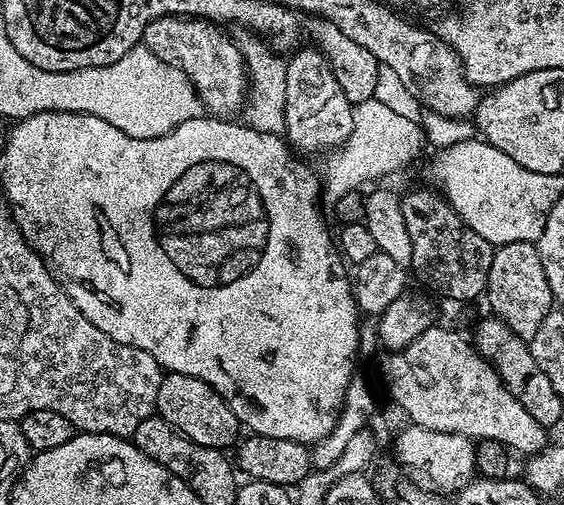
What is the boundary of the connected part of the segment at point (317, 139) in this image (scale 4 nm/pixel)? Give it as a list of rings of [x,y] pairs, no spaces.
[[[309,47],[299,50],[292,59],[290,57],[285,66],[285,137],[294,152],[306,151],[313,155],[316,151],[329,153],[341,148],[353,129],[354,104],[340,88],[325,55]]]

